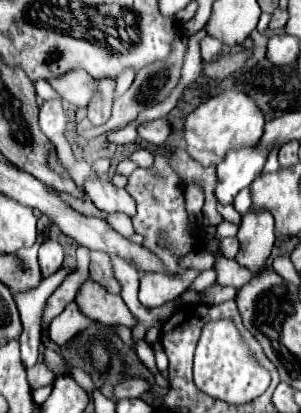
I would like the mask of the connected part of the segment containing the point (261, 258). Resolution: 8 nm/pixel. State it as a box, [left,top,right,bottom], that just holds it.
[235,210,275,274]

